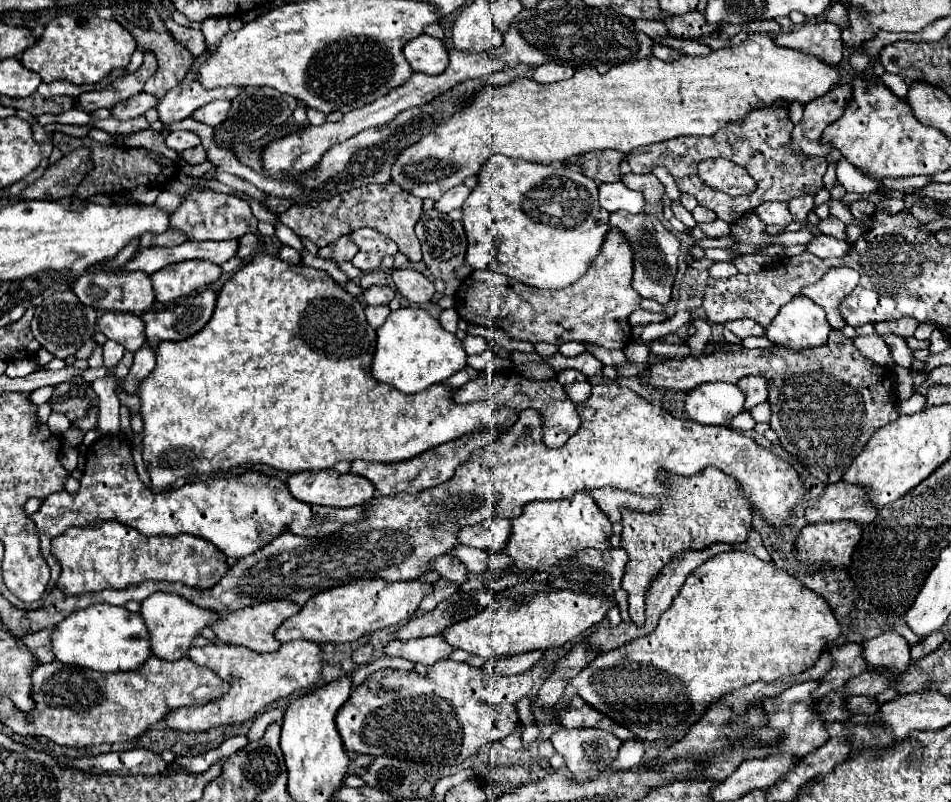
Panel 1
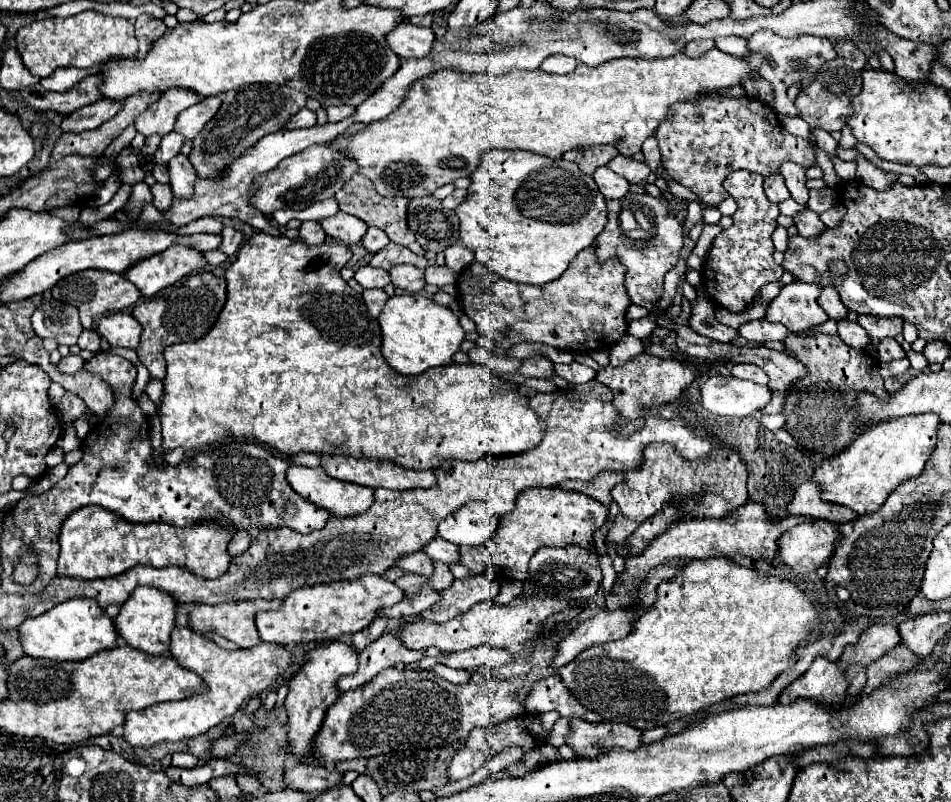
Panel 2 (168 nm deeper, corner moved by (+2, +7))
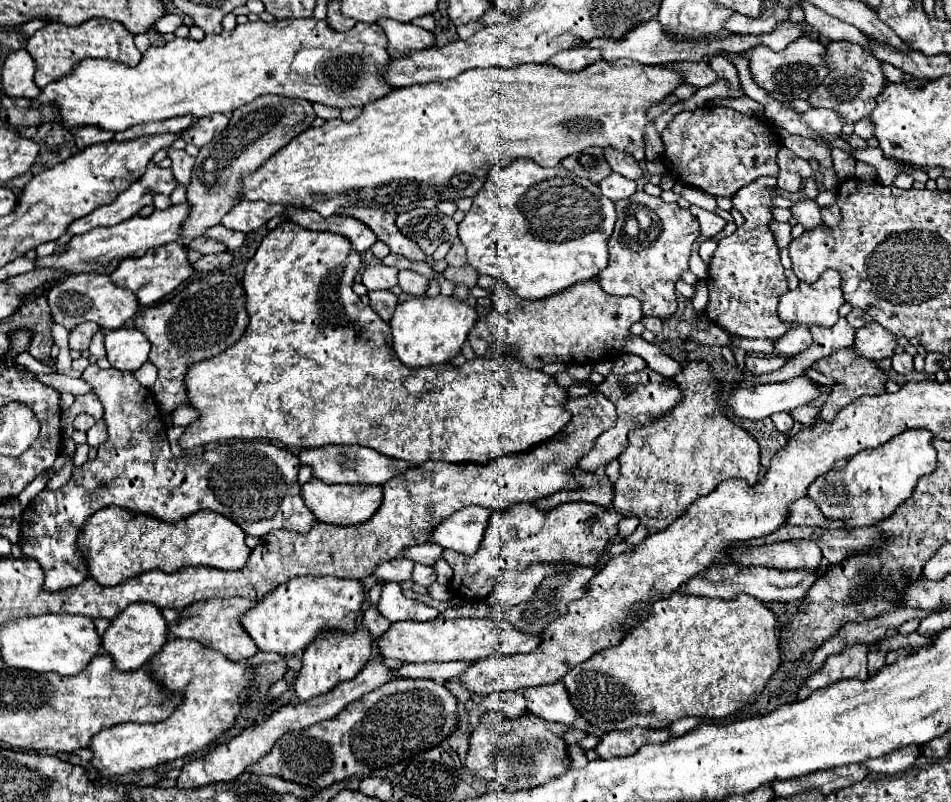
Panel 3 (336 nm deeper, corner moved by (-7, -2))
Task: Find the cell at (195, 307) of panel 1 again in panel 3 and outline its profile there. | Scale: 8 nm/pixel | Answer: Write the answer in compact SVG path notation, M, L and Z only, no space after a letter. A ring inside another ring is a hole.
M221 271L205 273L197 281L187 283L181 293L175 293L171 299L153 307L145 307L135 317L135 327L145 333L151 343L149 361L159 371L151 391L163 413L173 413L177 407L189 403L185 387L187 369L199 361L223 353L229 345L235 345L247 325L249 315L245 309L243 285L235 275Z

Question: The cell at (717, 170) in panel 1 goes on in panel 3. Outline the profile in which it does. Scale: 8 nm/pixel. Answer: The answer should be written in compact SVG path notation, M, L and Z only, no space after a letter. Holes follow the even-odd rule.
M761 177L737 191L733 195L733 207L739 209L745 217L745 223L737 227L737 231L729 237L723 237L713 253L713 259L709 263L709 303L705 307L705 315L711 323L719 325L729 335L737 337L781 337L785 331L789 331L789 325L779 319L777 315L777 303L779 295L783 295L787 287L785 269L779 261L779 247L775 243L775 237L769 229L769 223L773 221L771 199L773 193L767 191L767 187L773 187L775 177Z

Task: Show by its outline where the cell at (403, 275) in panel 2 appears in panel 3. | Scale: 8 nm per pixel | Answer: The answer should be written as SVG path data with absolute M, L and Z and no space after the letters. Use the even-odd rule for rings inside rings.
M399 271L399 287L413 297L423 297L429 287L429 279L413 271Z

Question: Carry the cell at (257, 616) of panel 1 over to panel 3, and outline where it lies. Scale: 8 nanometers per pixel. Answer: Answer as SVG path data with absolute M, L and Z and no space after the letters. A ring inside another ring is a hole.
M207 599L207 601L197 601L191 603L189 607L185 607L179 613L179 619L169 623L169 633L181 639L193 639L197 643L201 643L203 647L215 649L219 653L223 653L229 661L245 661L249 657L253 657L257 653L255 643L249 639L249 635L245 633L245 629L239 623L239 615L245 613L247 609L253 607L255 601L251 599Z

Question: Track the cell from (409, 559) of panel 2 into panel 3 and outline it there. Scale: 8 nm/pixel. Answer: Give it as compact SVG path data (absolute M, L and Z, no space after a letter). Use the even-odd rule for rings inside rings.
M395 559L395 561L387 561L387 563L381 563L373 575L377 579L383 579L383 581L395 581L395 583L401 583L405 579L411 579L411 573L413 573L413 561L409 559Z

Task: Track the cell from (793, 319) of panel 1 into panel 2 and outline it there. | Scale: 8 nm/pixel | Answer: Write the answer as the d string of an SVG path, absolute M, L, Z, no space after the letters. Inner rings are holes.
M792 282L770 302L764 320L780 322L790 332L810 332L828 320L828 314L818 306L818 294L818 284Z

